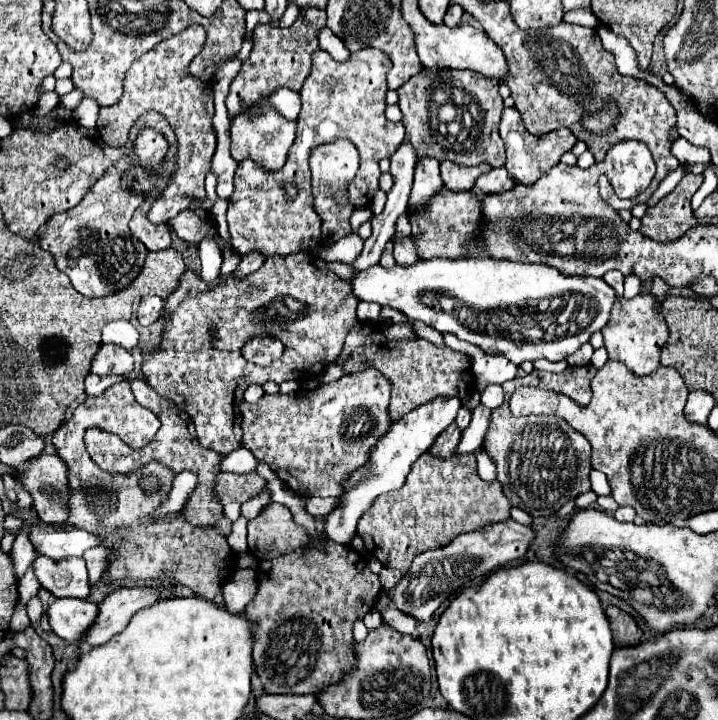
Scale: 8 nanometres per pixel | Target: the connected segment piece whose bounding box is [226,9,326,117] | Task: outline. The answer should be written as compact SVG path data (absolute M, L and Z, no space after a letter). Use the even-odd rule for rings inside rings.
M320 9L300 11L300 19L288 28L258 25L254 31L252 53L244 61L242 71L236 75L236 79L230 85L230 91L226 97L228 115L234 117L242 113L246 107L250 107L260 97L272 93L278 87L290 87L294 91L300 91L302 83L306 81L306 75L310 75L312 53L318 51L318 39L314 29L320 29L324 25L326 25L326 13Z

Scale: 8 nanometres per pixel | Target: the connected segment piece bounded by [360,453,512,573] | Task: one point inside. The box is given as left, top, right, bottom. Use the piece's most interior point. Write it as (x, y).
(443, 498)

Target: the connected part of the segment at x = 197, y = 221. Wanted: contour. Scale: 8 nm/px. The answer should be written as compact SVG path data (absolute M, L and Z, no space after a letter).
M182 211L178 213L170 225L174 227L176 235L188 243L194 243L198 245L200 239L204 235L214 235L220 243L220 247L224 249L224 243L222 239L216 235L216 223L214 223L214 217L206 211Z

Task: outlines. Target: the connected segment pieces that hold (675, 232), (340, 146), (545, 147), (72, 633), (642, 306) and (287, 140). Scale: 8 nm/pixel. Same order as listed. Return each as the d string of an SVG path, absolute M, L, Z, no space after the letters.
M684 175L672 193L646 211L640 233L656 241L670 241L684 235L686 229L696 225L690 199L700 185L702 175Z
M336 139L332 143L320 145L310 155L310 171L312 171L312 187L314 187L314 207L322 219L322 235L320 243L324 247L334 245L342 237L350 235L350 217L352 217L352 203L348 201L348 185L350 179L356 177L360 164L359 153L348 139Z
M510 107L510 109L504 109L502 111L502 121L500 121L500 137L506 145L506 171L514 177L514 181L518 185L530 185L530 183L536 183L546 171L550 171L550 167L554 167L560 157L570 151L574 147L574 143L578 141L574 137L574 133L570 129L556 129L556 131L550 131L546 135L540 135L540 137L534 137L526 131L524 123L522 123L522 117L518 113L518 109Z
M56 599L46 613L50 619L50 627L58 637L68 643L80 643L94 625L98 611L100 607L90 601Z
M640 293L632 299L618 297L614 301L610 321L602 329L602 335L610 359L624 363L636 375L650 375L660 367L660 353L668 343L670 331L662 315L662 303L652 293Z
M266 111L256 117L248 117L244 113L244 115L238 115L232 119L232 149L230 149L230 153L236 161L252 159L266 171L280 171L284 167L288 151L294 143L294 135L296 135L296 123L282 119L282 115L278 115L276 111Z

